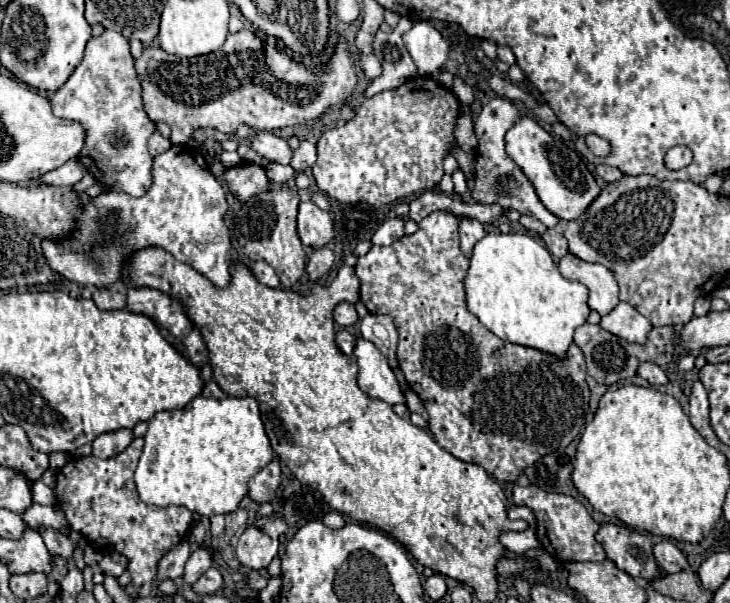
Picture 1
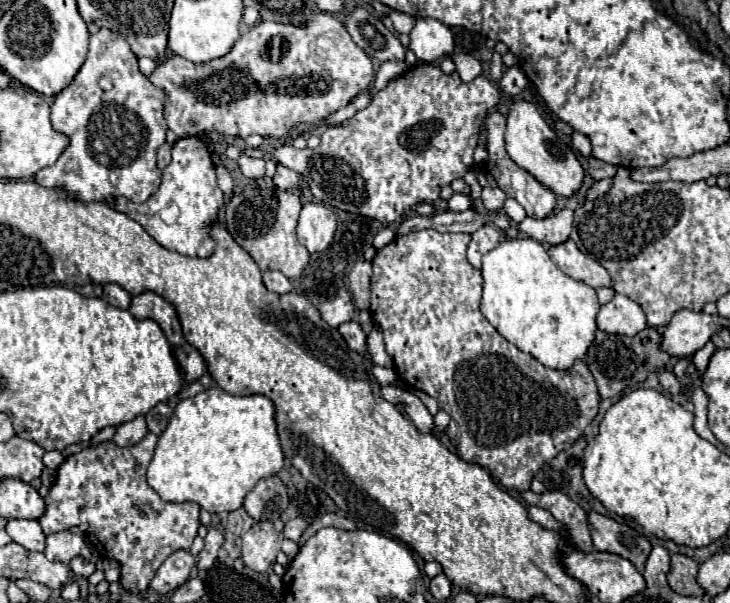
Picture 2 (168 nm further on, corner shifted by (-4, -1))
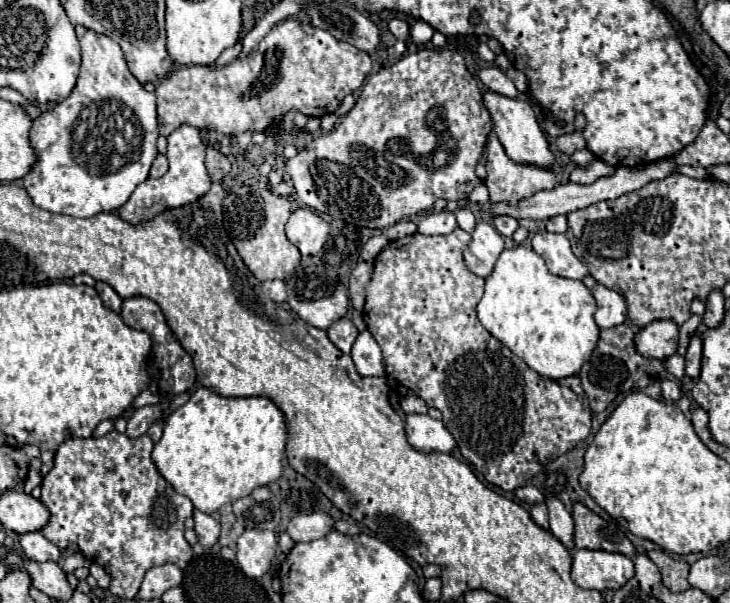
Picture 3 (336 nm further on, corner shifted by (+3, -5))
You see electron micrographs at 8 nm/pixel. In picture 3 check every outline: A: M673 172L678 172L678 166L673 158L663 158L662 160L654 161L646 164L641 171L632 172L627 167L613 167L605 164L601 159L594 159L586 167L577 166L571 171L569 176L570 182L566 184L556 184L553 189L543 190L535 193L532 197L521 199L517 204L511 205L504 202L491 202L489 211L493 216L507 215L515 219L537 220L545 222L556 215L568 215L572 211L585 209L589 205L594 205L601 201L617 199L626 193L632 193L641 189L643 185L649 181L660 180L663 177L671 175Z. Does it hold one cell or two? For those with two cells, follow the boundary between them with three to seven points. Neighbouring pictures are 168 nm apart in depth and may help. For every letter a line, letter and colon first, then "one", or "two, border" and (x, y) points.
A: two, border (616, 168), (608, 176), (601, 176), (588, 184), (570, 182)

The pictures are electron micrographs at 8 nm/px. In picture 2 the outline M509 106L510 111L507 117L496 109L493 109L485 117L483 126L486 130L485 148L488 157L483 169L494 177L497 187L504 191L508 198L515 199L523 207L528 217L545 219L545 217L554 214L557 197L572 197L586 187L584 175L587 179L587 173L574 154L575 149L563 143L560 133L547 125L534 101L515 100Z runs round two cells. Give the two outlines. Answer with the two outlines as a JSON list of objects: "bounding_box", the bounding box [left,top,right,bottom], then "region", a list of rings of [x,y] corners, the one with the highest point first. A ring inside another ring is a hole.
[{"bounding_box":[505,100,587,198],"region":[[[515,100],[511,102],[509,106],[510,111],[507,115],[505,132],[505,149],[512,161],[514,161],[518,167],[524,169],[524,171],[528,171],[528,173],[532,174],[532,177],[544,185],[544,187],[551,189],[556,197],[569,198],[586,187],[587,183],[584,183],[584,175],[587,179],[587,173],[585,169],[583,169],[578,157],[574,154],[575,149],[563,143],[560,138],[560,133],[557,133],[556,130],[547,125],[541,113],[538,112],[536,103],[534,103],[534,101]]]},{"bounding_box":[483,109,556,219],"region":[[[493,109],[489,115],[485,117],[483,124],[486,130],[486,150],[488,152],[487,160],[483,169],[494,177],[497,187],[499,187],[508,198],[515,199],[525,210],[528,217],[535,219],[545,219],[549,215],[554,214],[556,207],[556,195],[552,193],[551,189],[547,189],[544,185],[536,181],[532,174],[524,169],[518,167],[508,155],[505,149],[505,132],[507,126],[507,117],[502,115],[500,111]]]}]

